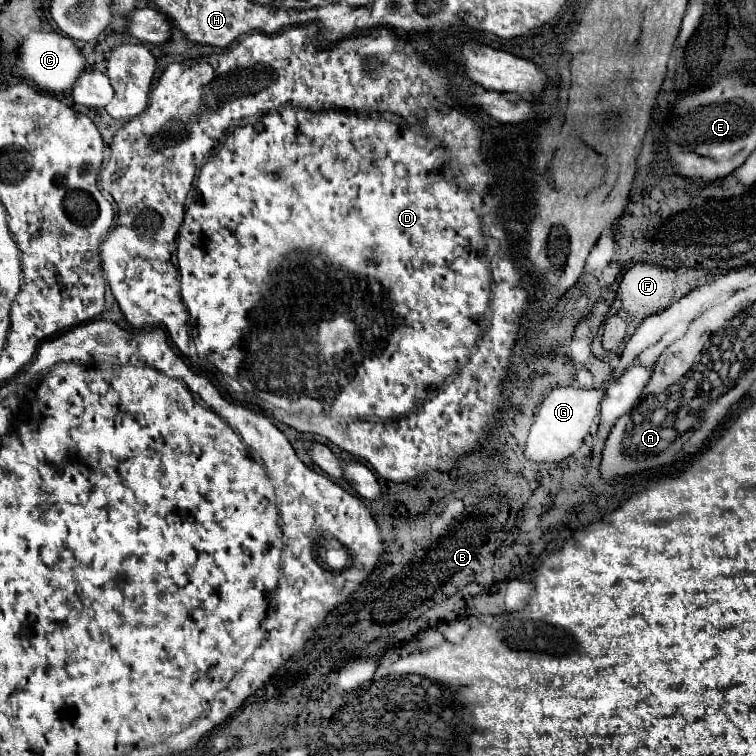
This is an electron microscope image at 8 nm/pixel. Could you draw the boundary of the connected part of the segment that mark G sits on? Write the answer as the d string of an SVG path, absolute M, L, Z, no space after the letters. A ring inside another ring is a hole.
M558 387L554 389L540 405L536 419L530 427L524 457L532 463L560 463L574 455L584 437L588 435L594 417L598 415L598 403L604 397L606 387L600 389L574 389L574 387Z

